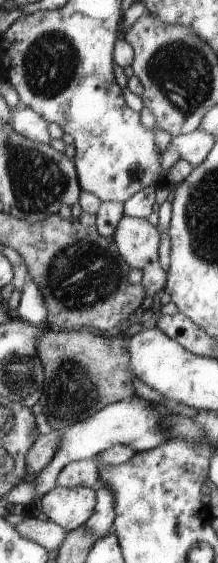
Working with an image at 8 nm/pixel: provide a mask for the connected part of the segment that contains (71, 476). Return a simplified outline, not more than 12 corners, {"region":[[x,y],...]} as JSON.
{"region":[[95,458],[75,460],[59,472],[67,488],[96,488]]}

